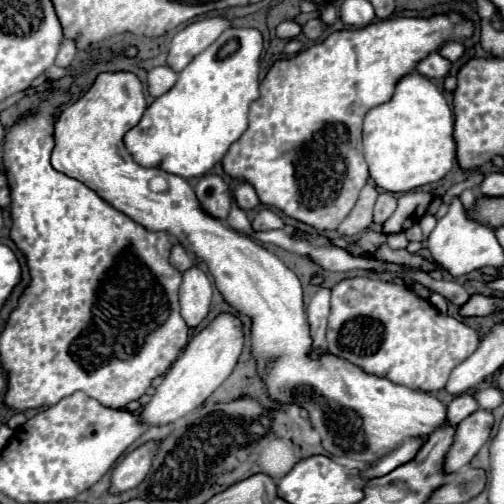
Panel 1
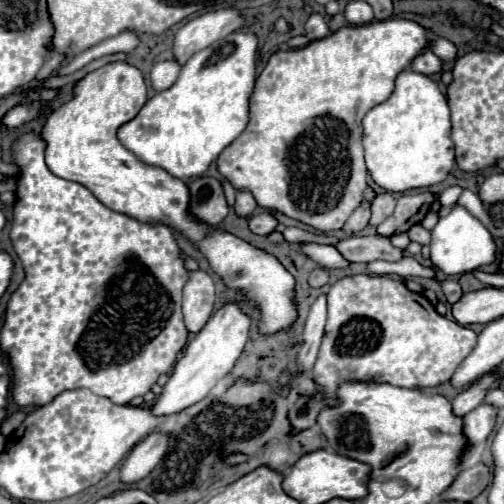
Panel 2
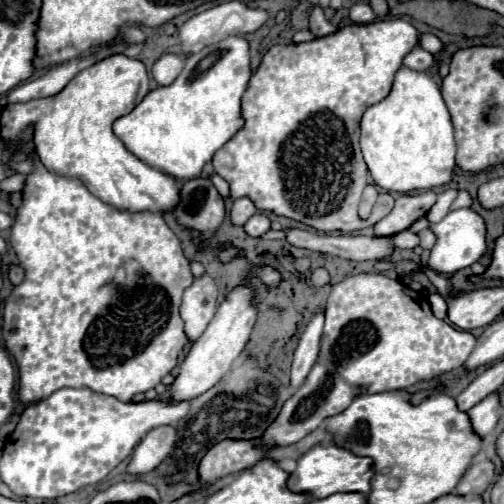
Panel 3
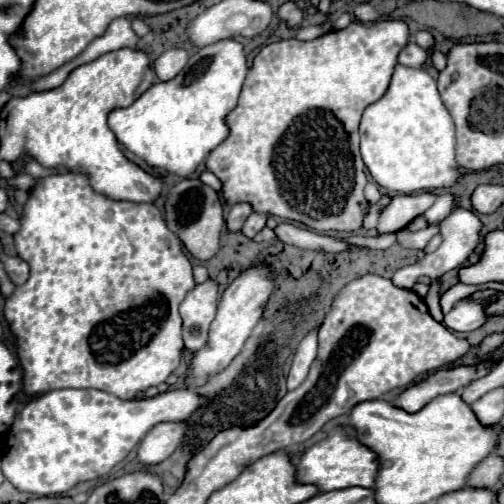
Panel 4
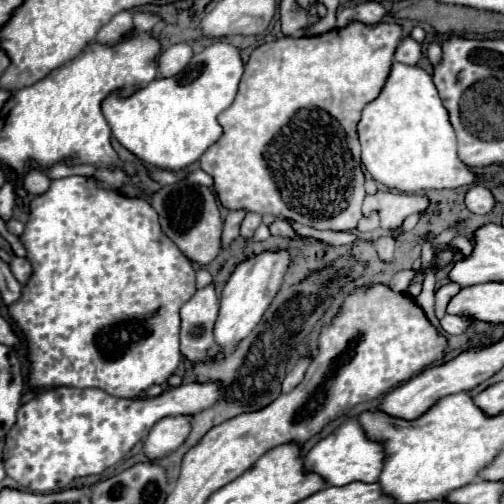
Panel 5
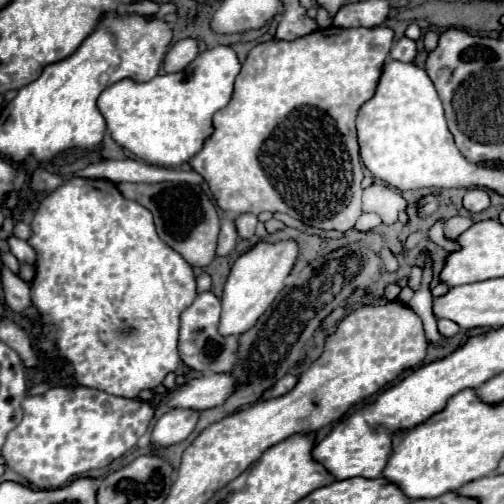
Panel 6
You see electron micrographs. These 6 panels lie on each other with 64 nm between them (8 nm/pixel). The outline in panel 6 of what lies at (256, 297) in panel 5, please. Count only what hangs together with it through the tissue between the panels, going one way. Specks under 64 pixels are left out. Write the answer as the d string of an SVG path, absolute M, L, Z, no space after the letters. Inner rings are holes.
M260 240L234 262L222 294L222 318L218 328L220 334L238 336L254 326L254 322L264 314L264 310L274 302L278 292L284 288L284 280L292 272L298 252L300 246L296 240L278 240L274 244Z

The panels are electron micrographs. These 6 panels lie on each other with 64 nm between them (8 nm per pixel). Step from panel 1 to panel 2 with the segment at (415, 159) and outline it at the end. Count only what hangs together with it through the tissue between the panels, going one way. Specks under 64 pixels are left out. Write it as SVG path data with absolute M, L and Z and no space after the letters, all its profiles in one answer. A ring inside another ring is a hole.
M404 70L396 76L392 96L368 110L362 120L364 156L372 180L388 192L434 186L454 166L454 142L450 134L450 110L436 82L424 74Z

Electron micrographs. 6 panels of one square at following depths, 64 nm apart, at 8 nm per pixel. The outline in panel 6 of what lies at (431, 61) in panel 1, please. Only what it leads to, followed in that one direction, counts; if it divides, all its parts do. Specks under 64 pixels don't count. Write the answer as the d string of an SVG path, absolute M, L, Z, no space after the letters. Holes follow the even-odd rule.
M400 38L390 50L390 58L400 62L412 62L416 56L416 42L410 38Z

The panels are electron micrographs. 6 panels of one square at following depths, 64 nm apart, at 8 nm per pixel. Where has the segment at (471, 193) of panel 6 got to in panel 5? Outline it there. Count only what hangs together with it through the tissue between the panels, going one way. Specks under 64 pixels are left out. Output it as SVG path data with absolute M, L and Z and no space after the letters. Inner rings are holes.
M476 184L466 192L466 208L474 214L486 214L494 208L494 198L492 192L486 190L484 186Z

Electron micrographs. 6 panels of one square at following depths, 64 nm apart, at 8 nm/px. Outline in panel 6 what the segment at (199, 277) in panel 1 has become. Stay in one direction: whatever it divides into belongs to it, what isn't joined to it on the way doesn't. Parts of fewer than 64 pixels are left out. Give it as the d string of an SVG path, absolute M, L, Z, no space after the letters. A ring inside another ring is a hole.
M212 292L198 294L192 306L188 306L182 312L178 354L188 368L198 370L202 374L214 374L214 372L226 374L232 372L232 368L236 366L240 358L240 340L238 336L220 336L218 320L220 320L220 300Z

